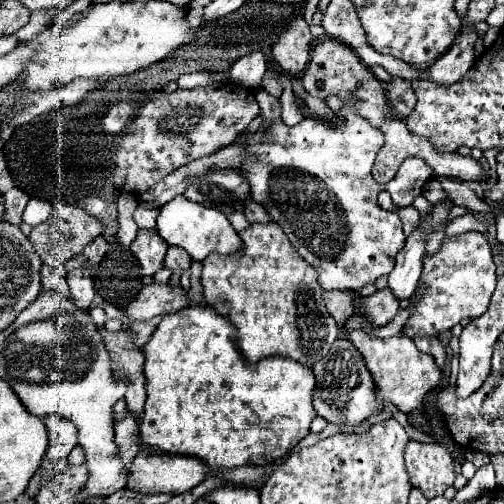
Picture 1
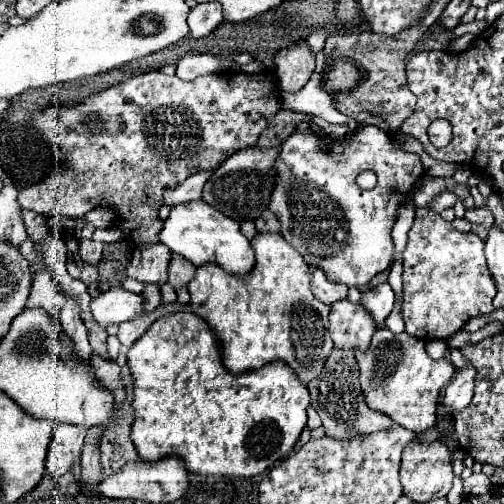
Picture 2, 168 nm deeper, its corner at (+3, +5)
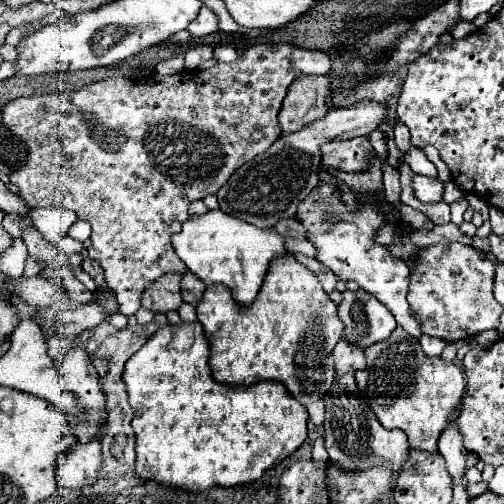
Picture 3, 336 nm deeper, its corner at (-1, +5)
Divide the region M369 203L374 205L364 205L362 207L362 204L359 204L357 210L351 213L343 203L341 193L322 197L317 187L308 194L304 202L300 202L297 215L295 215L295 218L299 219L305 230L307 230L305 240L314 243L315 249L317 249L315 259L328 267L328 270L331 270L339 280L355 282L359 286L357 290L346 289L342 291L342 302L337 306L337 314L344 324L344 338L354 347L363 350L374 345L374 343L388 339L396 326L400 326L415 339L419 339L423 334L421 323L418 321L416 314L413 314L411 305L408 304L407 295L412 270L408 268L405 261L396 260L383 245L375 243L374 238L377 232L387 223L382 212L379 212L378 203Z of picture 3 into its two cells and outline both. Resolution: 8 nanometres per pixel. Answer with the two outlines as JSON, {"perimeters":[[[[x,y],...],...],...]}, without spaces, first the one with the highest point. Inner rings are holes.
{"perimeters":[[[[314,188],[304,202],[300,202],[297,215],[295,218],[299,219],[305,230],[305,240],[314,243],[315,249],[317,249],[317,256],[320,263],[328,267],[328,270],[336,275],[336,278],[345,282],[355,282],[359,288],[366,291],[366,293],[376,297],[380,303],[384,304],[394,319],[396,325],[407,331],[408,335],[415,339],[419,339],[422,336],[422,327],[420,321],[413,314],[411,305],[408,304],[407,295],[409,293],[410,274],[412,270],[408,268],[405,261],[400,259],[396,260],[395,257],[390,255],[390,252],[385,249],[383,245],[375,243],[374,238],[377,232],[383,228],[387,223],[382,212],[379,212],[379,206],[376,202],[369,202],[374,205],[359,204],[357,210],[351,213],[341,198],[341,193],[332,194],[328,197],[322,197],[319,194],[319,188]]],[[[362,288],[342,291],[337,314],[344,324],[344,338],[363,350],[388,339],[397,326],[390,310]]]]}

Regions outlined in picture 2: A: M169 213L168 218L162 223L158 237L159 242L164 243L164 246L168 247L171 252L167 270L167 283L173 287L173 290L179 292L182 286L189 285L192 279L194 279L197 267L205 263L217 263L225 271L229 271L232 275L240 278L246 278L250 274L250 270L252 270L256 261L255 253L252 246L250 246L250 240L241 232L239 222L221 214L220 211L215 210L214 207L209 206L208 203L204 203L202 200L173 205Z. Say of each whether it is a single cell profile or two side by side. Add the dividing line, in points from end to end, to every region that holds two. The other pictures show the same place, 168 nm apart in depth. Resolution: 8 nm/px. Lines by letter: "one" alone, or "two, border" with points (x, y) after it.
A: two, border (171, 253), (176, 252), (180, 254), (196, 268)

